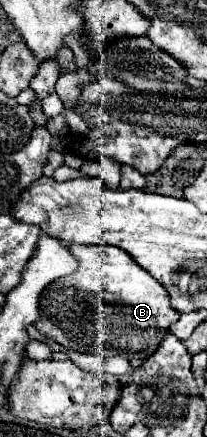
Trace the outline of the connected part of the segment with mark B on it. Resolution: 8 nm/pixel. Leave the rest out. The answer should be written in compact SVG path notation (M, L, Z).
M70 245L70 253L78 259L78 269L64 277L64 281L52 281L42 291L36 329L66 349L100 357L120 355L132 365L140 365L140 361L158 349L168 325L180 317L170 305L166 289L154 281L150 273L134 265L134 259L122 253L122 249L106 245Z

